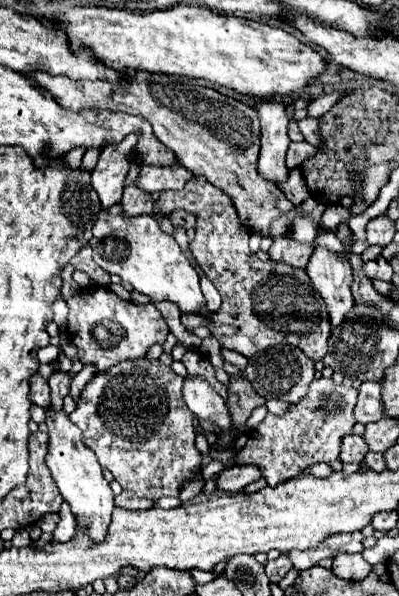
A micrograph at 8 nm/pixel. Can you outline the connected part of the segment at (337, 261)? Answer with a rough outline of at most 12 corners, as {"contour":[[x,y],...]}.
{"contour":[[318,247],[306,269],[332,327],[354,305],[350,261]]}

